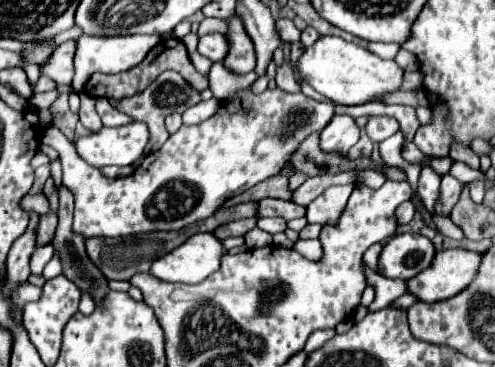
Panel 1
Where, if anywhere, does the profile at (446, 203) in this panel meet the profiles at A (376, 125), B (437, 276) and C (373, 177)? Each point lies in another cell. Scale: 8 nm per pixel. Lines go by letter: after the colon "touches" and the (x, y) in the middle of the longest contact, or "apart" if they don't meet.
A: apart
B: apart
C: apart

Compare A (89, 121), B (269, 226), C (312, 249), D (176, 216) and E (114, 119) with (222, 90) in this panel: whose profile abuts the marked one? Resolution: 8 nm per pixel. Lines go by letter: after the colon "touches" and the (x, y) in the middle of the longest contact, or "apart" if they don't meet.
A: apart
B: apart
C: apart
D: touches (234, 94)
E: apart

